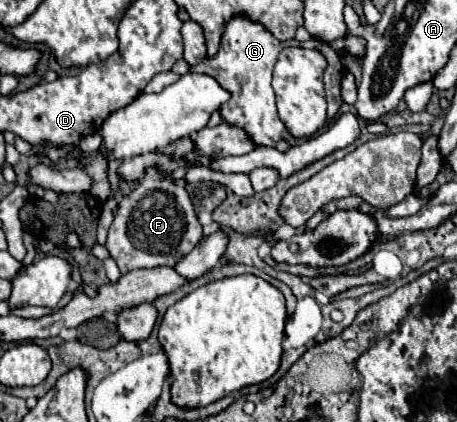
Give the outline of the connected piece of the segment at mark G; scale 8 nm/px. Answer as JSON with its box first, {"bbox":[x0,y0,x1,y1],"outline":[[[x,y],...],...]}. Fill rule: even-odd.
{"bbox":[191,18,301,146],"outline":[[[231,18],[221,38],[217,56],[205,58],[191,68],[193,72],[213,76],[231,94],[231,100],[219,108],[221,120],[225,124],[243,128],[255,146],[275,146],[279,140],[287,140],[291,146],[297,146],[301,142],[295,140],[279,120],[275,92],[271,88],[271,70],[283,48],[285,44],[273,38],[273,34],[269,34],[261,24],[249,22],[247,18]]]}

